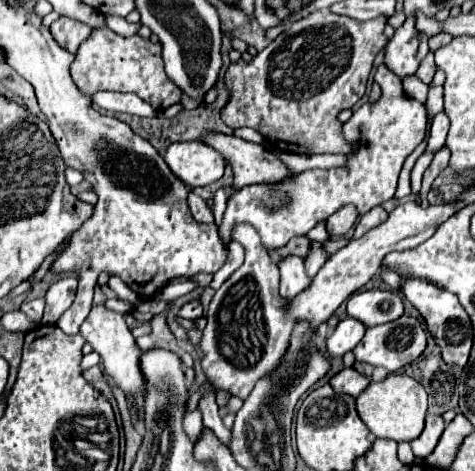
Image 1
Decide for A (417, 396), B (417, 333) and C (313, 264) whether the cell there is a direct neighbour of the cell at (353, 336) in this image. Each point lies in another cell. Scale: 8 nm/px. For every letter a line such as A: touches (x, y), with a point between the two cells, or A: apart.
A: apart
B: touches (360, 340)
C: apart

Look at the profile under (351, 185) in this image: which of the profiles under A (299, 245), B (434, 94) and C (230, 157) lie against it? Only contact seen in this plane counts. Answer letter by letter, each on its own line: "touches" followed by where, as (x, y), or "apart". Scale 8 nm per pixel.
A: touches (287, 242)
B: touches (426, 113)
C: touches (263, 181)

